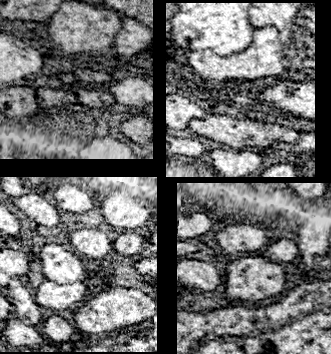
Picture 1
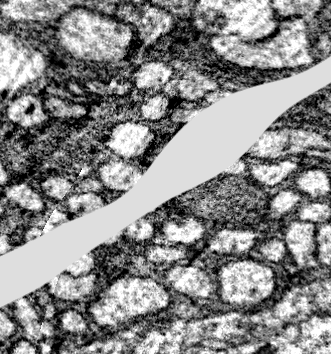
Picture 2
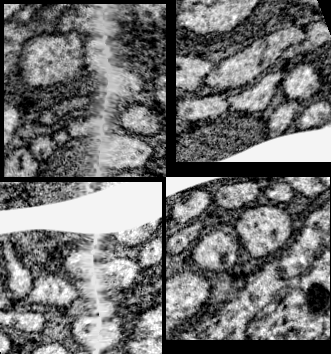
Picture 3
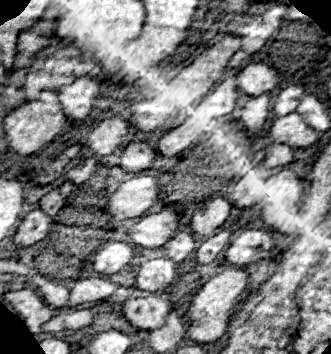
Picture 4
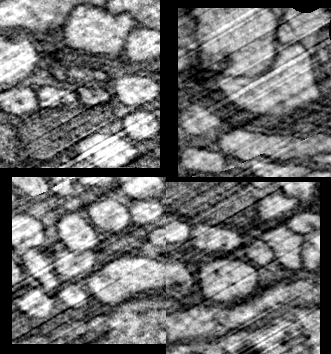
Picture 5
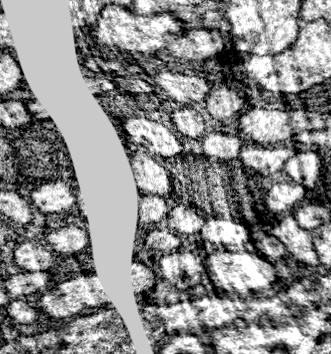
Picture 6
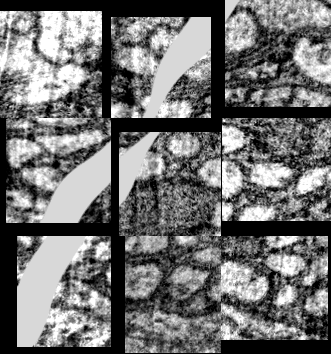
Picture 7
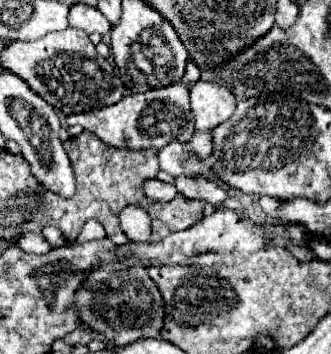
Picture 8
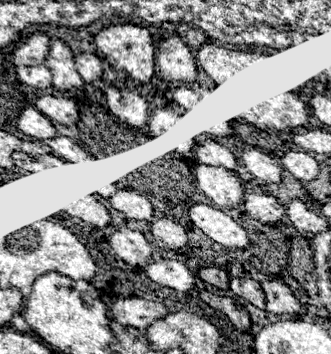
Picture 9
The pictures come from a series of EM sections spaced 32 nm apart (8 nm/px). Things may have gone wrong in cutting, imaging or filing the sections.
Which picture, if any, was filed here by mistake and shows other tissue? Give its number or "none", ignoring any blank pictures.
8

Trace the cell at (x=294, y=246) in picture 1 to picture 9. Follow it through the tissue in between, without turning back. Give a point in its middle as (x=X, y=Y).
(x=88, y=64)

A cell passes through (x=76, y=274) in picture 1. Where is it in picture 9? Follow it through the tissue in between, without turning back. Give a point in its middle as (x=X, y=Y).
(x=303, y=166)

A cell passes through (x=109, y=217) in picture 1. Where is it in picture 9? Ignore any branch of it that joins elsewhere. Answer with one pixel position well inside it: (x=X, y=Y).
(x=221, y=187)

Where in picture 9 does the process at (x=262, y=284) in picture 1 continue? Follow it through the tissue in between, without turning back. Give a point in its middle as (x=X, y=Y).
(x=134, y=49)

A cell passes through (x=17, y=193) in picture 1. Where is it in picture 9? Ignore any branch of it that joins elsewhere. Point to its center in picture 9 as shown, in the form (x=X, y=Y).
(x=323, y=243)

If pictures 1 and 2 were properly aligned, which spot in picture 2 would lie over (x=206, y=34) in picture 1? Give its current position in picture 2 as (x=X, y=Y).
(x=229, y=20)

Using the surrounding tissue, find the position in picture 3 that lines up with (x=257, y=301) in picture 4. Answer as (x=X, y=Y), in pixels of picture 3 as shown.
(x=211, y=322)

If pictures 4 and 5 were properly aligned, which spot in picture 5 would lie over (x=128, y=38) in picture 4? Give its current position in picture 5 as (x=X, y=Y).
(x=243, y=72)

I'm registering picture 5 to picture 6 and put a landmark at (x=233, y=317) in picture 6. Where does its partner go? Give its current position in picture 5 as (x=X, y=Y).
(x=216, y=324)

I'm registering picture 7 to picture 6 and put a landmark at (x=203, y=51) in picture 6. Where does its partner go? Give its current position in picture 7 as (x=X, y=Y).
(x=139, y=67)

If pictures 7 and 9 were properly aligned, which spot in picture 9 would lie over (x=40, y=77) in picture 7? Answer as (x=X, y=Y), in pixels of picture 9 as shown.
(x=50, y=252)

